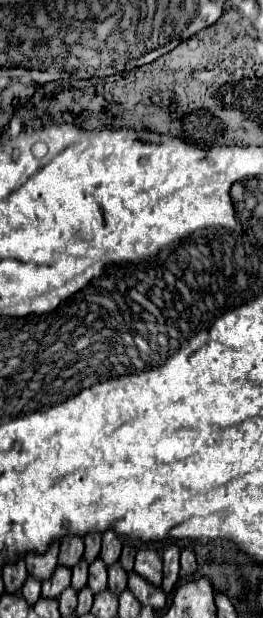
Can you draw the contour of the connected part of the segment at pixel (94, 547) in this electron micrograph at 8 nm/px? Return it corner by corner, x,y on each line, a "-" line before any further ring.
87,534
85,536
85,560
91,564
101,550
101,534

